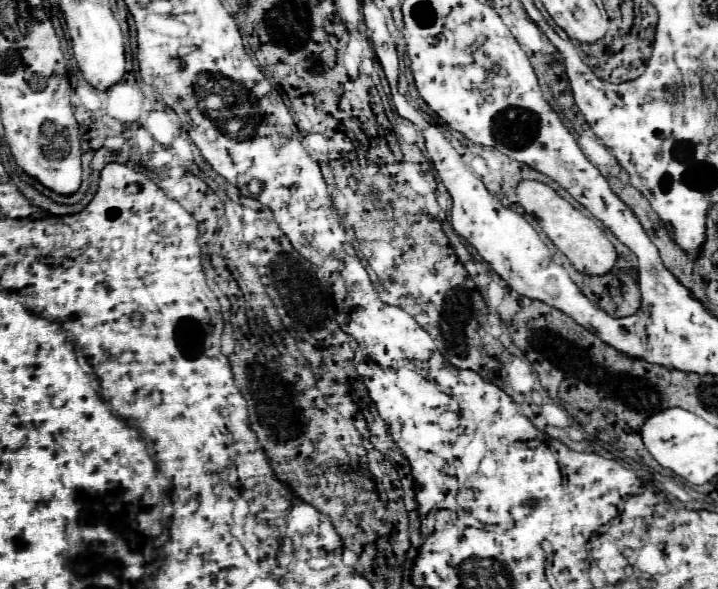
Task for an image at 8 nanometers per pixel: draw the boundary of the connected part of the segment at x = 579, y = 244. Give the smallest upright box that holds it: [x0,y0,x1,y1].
[517,181,617,275]

